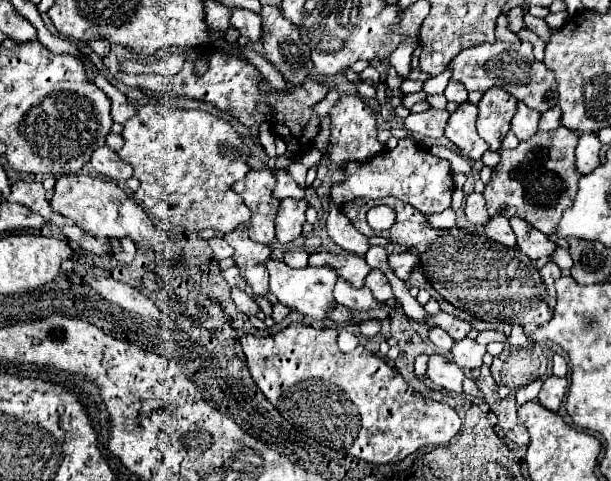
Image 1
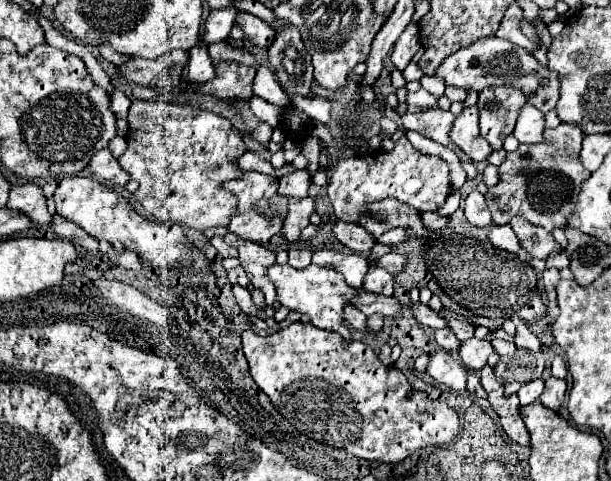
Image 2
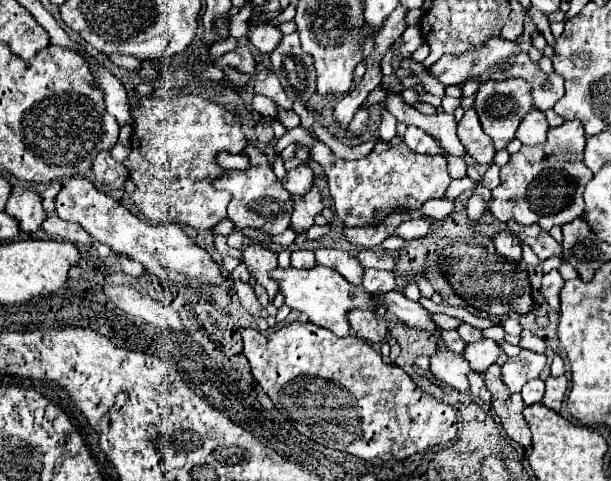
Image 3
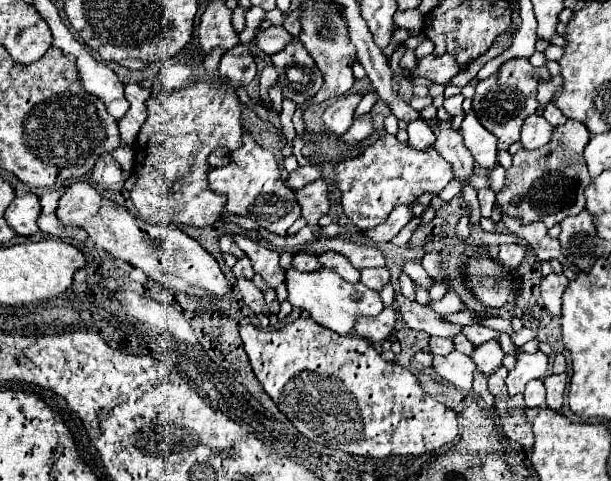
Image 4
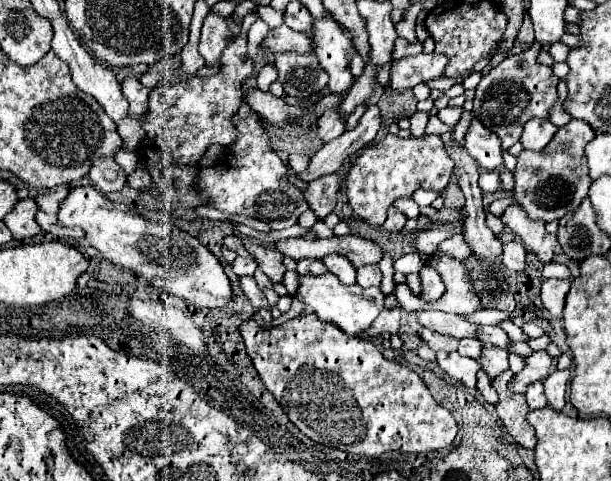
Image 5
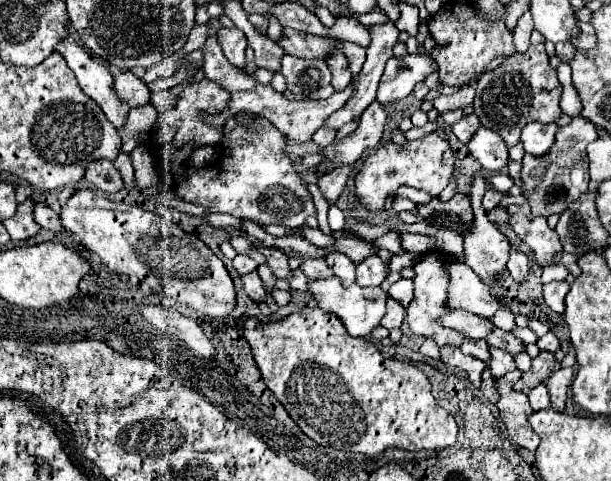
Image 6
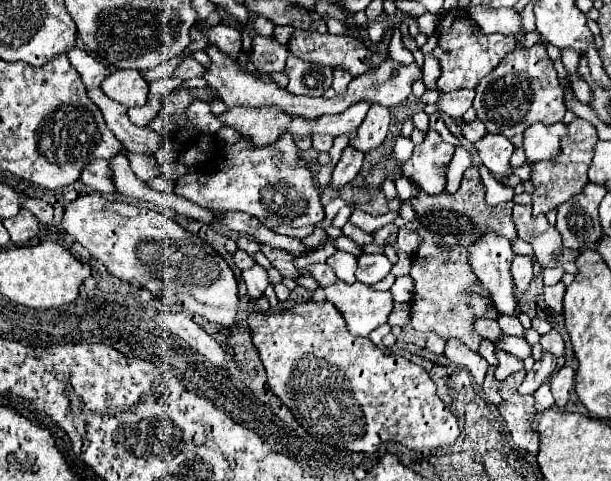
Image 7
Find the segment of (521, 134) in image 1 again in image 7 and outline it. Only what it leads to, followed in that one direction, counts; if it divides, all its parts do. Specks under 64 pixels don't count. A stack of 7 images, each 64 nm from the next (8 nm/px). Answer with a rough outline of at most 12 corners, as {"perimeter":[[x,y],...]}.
{"perimeter":[[566,124],[524,130],[530,162],[556,158]]}

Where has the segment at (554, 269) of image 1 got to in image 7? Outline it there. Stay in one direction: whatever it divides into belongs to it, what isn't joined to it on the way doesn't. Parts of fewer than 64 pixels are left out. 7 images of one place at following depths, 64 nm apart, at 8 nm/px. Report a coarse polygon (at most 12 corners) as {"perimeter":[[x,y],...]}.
{"perimeter":[[562,282],[544,288],[546,304],[562,312],[566,286]]}

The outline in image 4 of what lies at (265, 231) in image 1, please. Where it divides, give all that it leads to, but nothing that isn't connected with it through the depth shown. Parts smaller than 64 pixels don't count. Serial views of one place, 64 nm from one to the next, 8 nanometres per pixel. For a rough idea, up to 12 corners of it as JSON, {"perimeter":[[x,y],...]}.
{"perimeter":[[248,132],[208,184],[226,212],[284,236],[300,216],[280,166]]}

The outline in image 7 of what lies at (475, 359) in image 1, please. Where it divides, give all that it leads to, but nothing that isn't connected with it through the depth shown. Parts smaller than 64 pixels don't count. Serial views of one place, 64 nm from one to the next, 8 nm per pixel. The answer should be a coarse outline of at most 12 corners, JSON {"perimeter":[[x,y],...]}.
{"perimeter":[[496,350],[498,366],[496,380],[504,380],[510,374],[522,370],[522,360]]}

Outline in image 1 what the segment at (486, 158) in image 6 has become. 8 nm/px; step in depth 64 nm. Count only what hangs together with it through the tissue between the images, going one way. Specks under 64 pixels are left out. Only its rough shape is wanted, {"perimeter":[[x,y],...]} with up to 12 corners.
{"perimeter":[[464,102],[452,112],[444,136],[468,160],[488,144],[476,132],[478,108]]}

